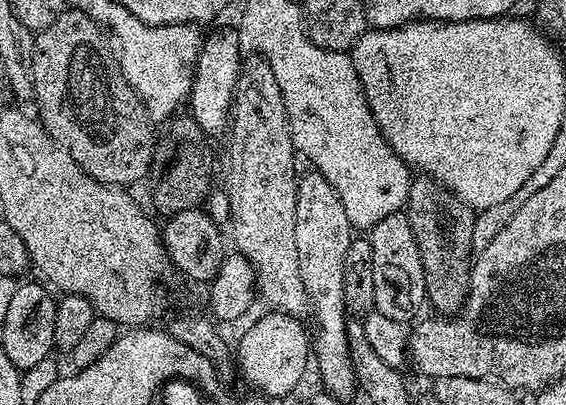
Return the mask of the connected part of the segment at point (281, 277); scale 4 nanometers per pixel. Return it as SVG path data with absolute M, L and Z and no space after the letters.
M259 57L249 58L240 68L235 90L234 110L230 116L232 140L228 143L228 181L226 188L230 203L230 228L235 250L250 261L256 274L256 290L273 311L285 311L287 315L303 316L309 310L308 294L298 273L298 249L294 246L294 217L296 216L296 185L298 152L292 146L292 134L288 128L288 114L284 112L282 91L268 62Z

